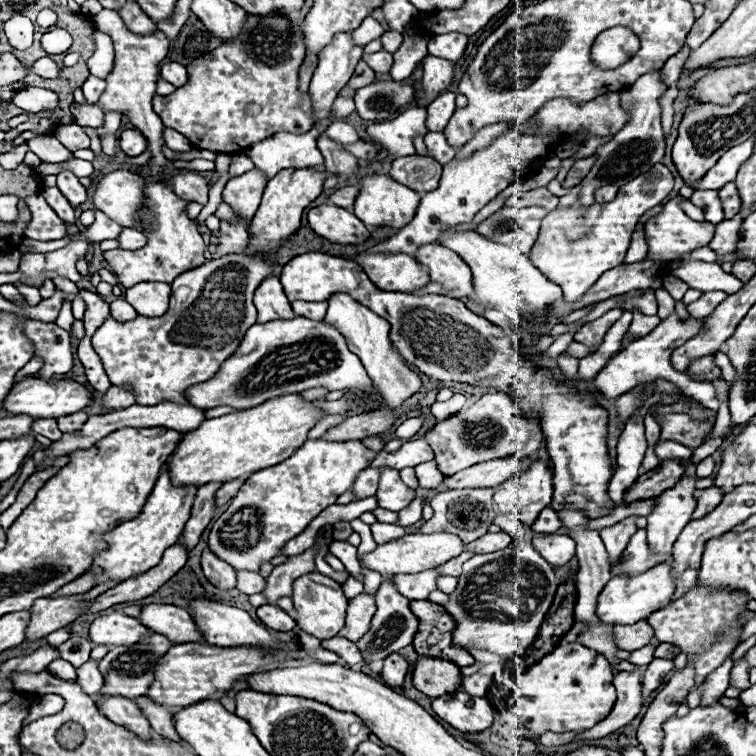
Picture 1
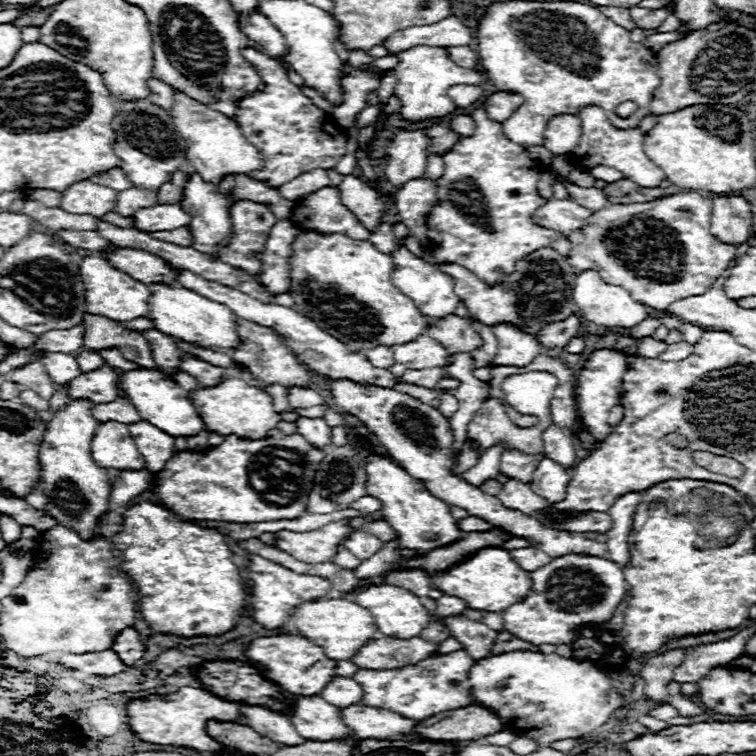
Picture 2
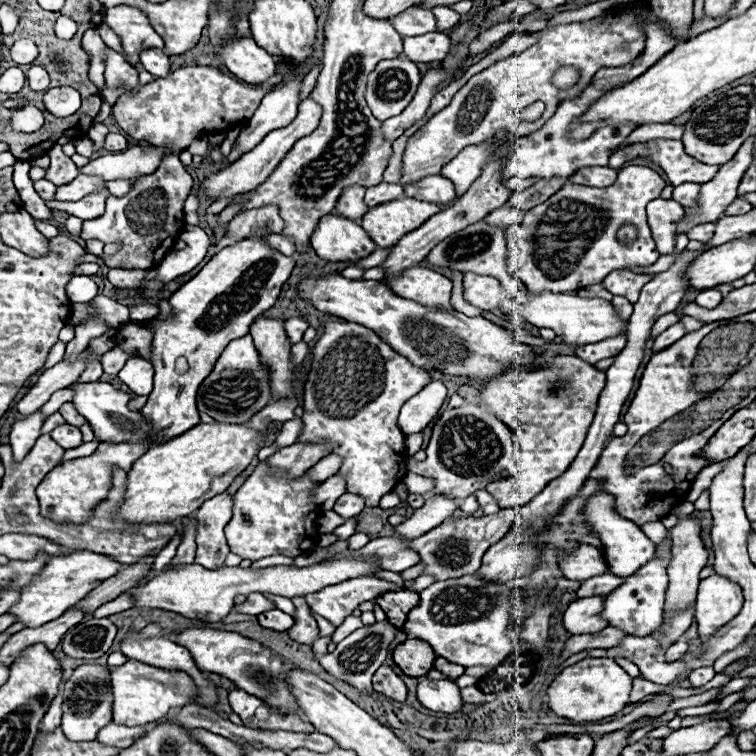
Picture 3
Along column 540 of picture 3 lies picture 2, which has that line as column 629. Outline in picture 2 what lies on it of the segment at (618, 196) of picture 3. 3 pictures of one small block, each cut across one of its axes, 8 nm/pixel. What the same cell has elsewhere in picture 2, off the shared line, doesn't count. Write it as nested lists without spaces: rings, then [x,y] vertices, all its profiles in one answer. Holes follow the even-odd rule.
[[[696,192],[668,194],[644,204],[608,204],[606,208],[592,212],[584,228],[570,234],[572,250],[568,260],[574,270],[596,270],[602,280],[626,288],[634,300],[656,310],[666,310],[674,300],[684,300],[688,296],[706,292],[722,276],[738,250],[736,246],[724,244],[712,236],[710,212],[712,200]]]

